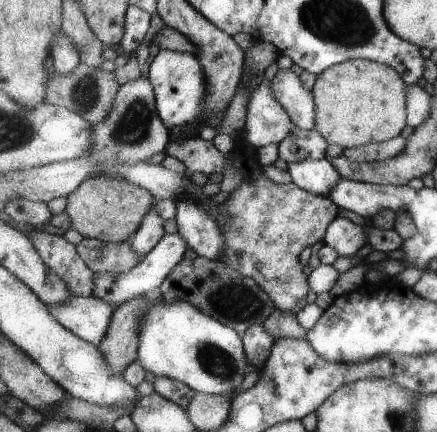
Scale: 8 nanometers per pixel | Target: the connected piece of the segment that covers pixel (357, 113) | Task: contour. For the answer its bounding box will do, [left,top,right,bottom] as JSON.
[312,59,409,149]

